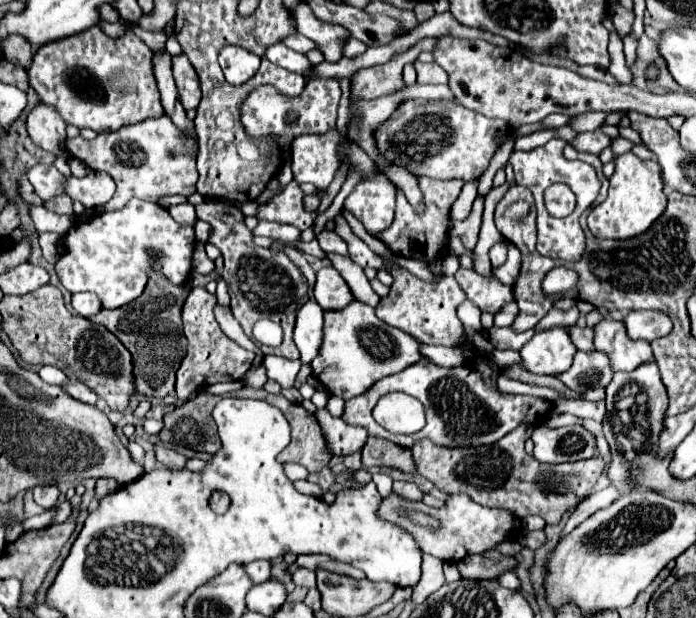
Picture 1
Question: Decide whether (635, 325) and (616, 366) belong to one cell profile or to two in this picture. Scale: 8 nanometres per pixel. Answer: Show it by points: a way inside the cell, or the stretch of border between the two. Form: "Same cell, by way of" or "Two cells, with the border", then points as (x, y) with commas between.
Two cells, with the border (622, 320), (625, 325), (625, 330), (627, 331), (627, 334), (629, 335), (629, 338), (631, 338), (631, 340), (644, 340), (650, 343)

